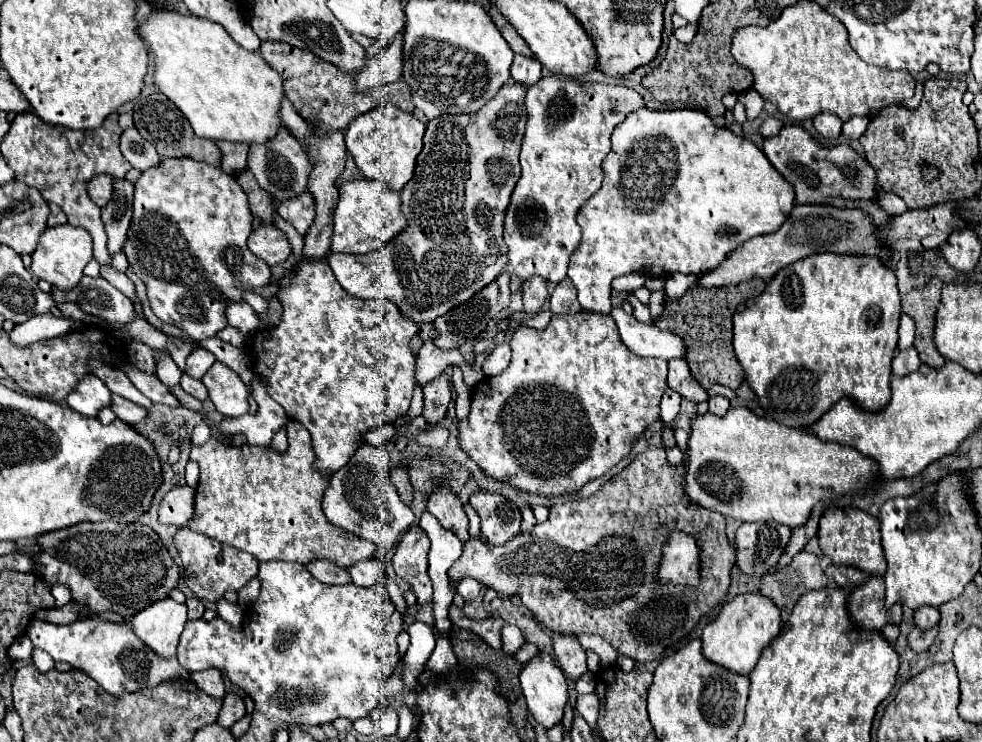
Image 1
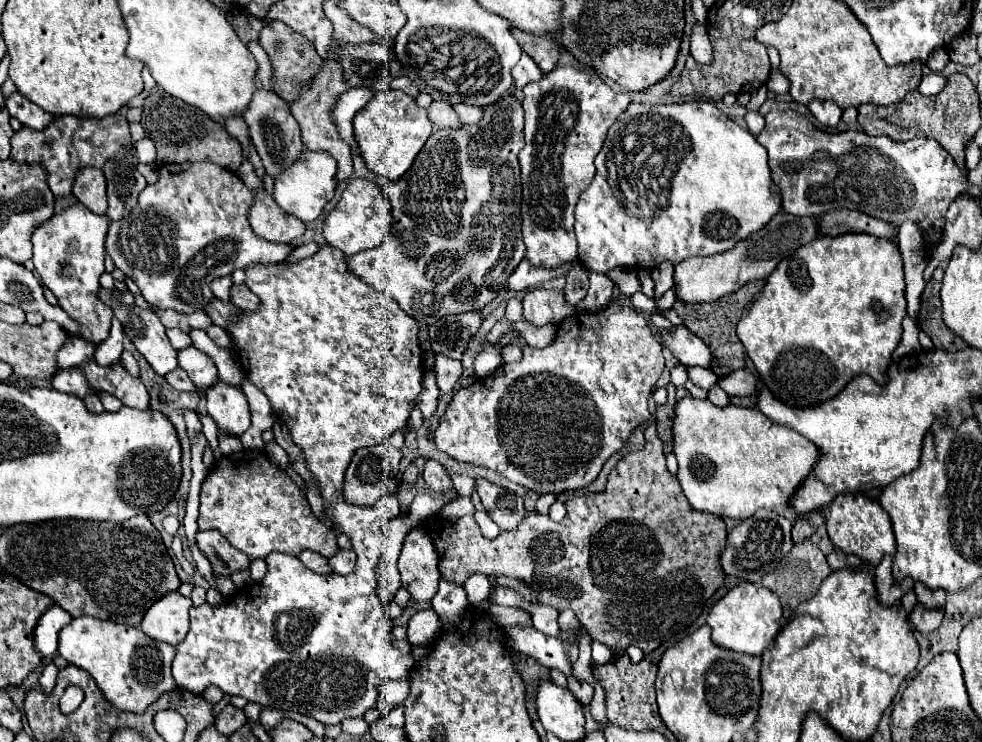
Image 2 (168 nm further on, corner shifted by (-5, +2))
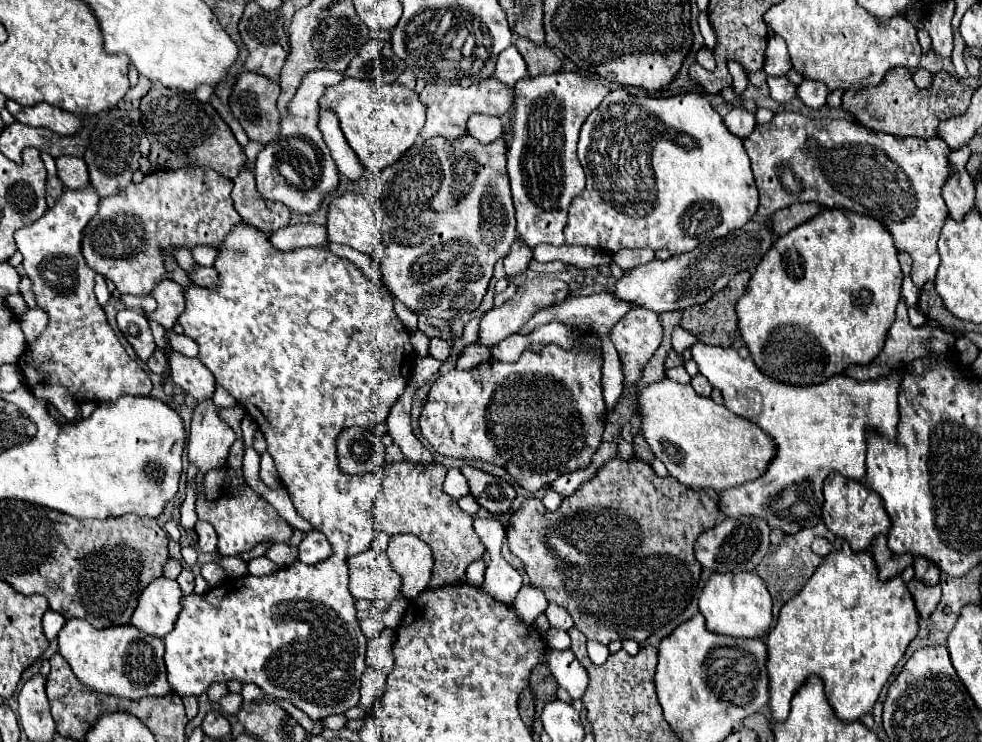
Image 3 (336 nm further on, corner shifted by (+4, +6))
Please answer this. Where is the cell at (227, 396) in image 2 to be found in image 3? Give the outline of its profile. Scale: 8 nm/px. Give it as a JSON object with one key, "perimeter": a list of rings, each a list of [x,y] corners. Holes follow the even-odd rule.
{"perimeter":[[[205,399],[197,403],[191,419],[189,437],[189,461],[201,471],[225,465],[231,443],[235,441],[233,429],[219,417],[219,407]]]}

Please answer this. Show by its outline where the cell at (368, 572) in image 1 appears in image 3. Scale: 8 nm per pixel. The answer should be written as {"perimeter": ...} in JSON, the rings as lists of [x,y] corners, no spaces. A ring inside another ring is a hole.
{"perimeter":[[[321,531],[305,533],[305,539],[299,545],[299,561],[315,565],[321,563],[323,559],[329,559],[329,555],[331,555],[331,545]]]}

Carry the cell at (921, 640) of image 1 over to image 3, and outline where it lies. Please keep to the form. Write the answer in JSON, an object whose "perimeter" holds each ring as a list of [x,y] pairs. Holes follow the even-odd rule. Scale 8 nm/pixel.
{"perimeter":[[[913,579],[909,585],[907,585],[913,601],[915,601],[915,607],[917,607],[917,613],[921,619],[927,619],[935,609],[937,609],[937,603],[941,599],[941,589],[939,585],[935,587],[927,587],[925,583],[919,583],[917,579]]]}

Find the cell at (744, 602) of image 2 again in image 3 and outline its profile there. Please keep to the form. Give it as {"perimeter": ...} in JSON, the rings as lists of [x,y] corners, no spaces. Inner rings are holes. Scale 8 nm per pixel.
{"perimeter":[[[715,573],[699,597],[699,611],[711,633],[741,639],[761,639],[773,621],[771,595],[757,573]]]}

